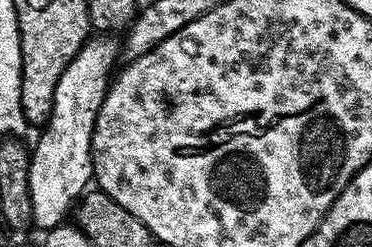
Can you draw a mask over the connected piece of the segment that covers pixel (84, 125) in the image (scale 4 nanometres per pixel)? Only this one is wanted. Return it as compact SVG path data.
M95 34L81 46L77 58L65 66L65 74L57 78L57 90L53 90L53 110L47 123L42 125L39 141L30 149L29 162L29 198L31 199L31 219L34 227L50 230L64 223L76 202L88 191L93 180L91 166L91 143L93 142L93 126L97 122L97 114L101 110L101 102L105 98L113 79L113 71L121 56L121 44L114 35Z

